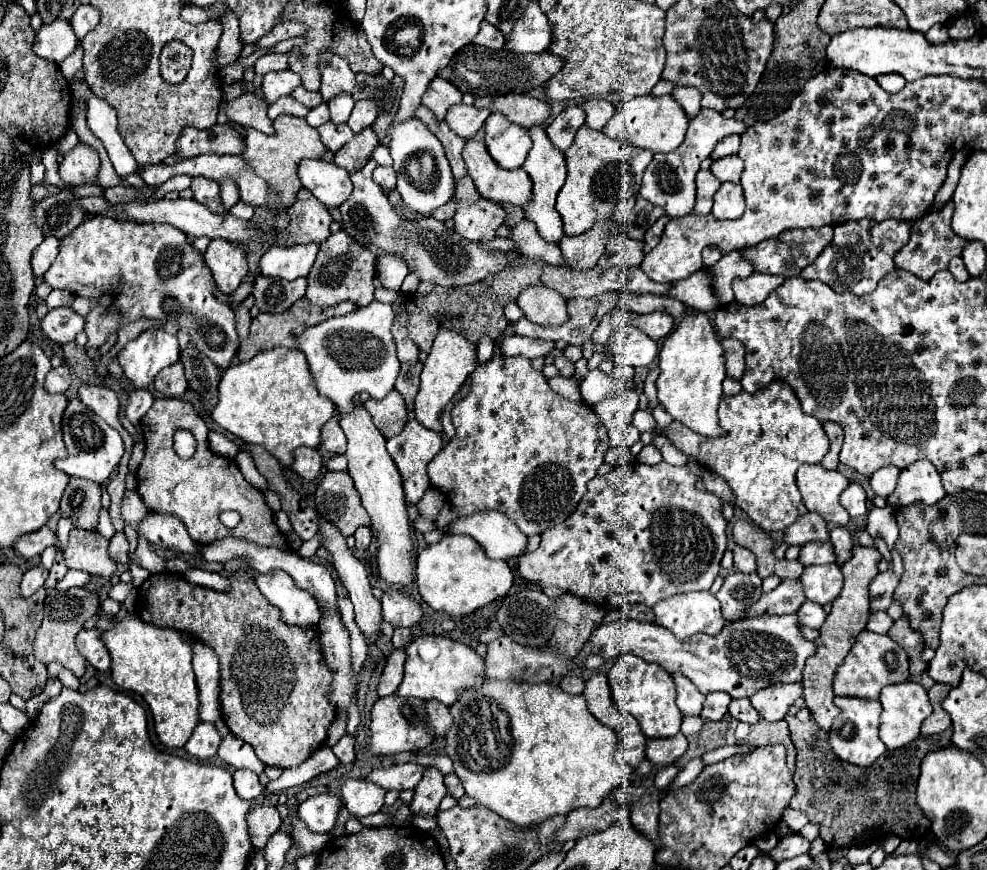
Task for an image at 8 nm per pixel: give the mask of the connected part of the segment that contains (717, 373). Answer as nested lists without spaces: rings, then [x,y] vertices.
[[[705,312],[683,316],[677,328],[663,342],[663,348],[659,352],[659,368],[661,376],[657,380],[657,398],[665,410],[697,434],[703,434],[707,438],[723,436],[717,410],[719,398],[723,394],[721,382],[727,376],[725,350],[711,324],[711,318]]]

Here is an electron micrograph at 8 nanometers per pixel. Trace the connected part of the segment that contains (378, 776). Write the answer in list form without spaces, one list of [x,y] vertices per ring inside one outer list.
[[[407,762],[401,766],[397,764],[389,768],[377,768],[367,776],[367,780],[381,784],[385,790],[409,790],[417,786],[417,782],[423,778],[423,772],[425,772],[425,766]]]

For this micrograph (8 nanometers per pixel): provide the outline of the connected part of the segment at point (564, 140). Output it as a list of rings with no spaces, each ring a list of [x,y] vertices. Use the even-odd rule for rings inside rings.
[[[567,106],[549,126],[547,126],[547,134],[553,142],[553,146],[557,146],[557,150],[565,152],[573,138],[577,128],[581,128],[581,124],[585,122],[585,112],[581,106]]]

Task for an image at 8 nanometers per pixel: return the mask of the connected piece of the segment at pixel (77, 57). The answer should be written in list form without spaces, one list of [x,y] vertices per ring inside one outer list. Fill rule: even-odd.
[[[79,42],[77,48],[59,64],[59,68],[61,68],[61,72],[63,72],[63,76],[65,76],[67,80],[71,80],[73,74],[83,66],[81,60],[83,60],[83,46],[81,46],[81,42]]]

